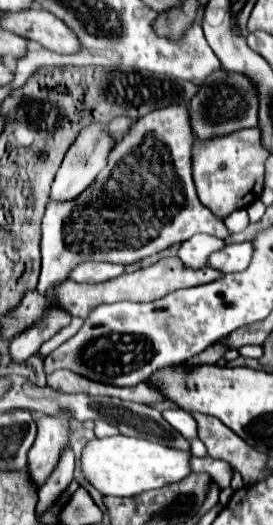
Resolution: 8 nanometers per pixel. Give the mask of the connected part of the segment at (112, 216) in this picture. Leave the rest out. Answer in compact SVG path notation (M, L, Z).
M167 107L137 119L125 139L113 147L107 157L105 171L93 179L89 189L71 201L49 201L41 223L41 275L37 291L47 293L61 285L83 261L111 261L129 265L149 255L161 253L173 245L181 245L197 233L227 239L231 233L225 223L197 199L191 179L191 149L193 131L185 107Z

